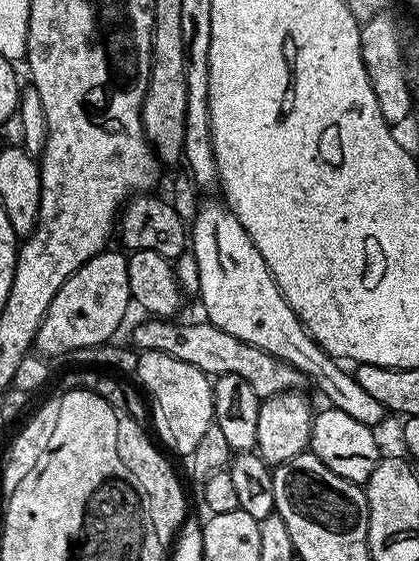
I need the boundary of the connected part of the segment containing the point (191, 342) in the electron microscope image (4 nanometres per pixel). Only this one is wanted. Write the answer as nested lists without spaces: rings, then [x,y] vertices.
[[[154,316],[144,317],[144,322],[139,322],[131,330],[130,345],[135,350],[142,352],[152,350],[153,352],[165,352],[177,360],[185,360],[185,364],[193,364],[201,373],[208,376],[218,376],[220,374],[236,374],[241,376],[241,380],[249,380],[249,388],[257,392],[260,400],[280,394],[286,390],[299,390],[305,377],[297,368],[291,367],[285,360],[274,358],[269,352],[261,352],[261,348],[253,348],[253,344],[245,344],[245,340],[237,340],[237,336],[229,336],[229,332],[221,332],[213,323],[206,320],[200,322],[179,322],[180,320],[168,320]]]

